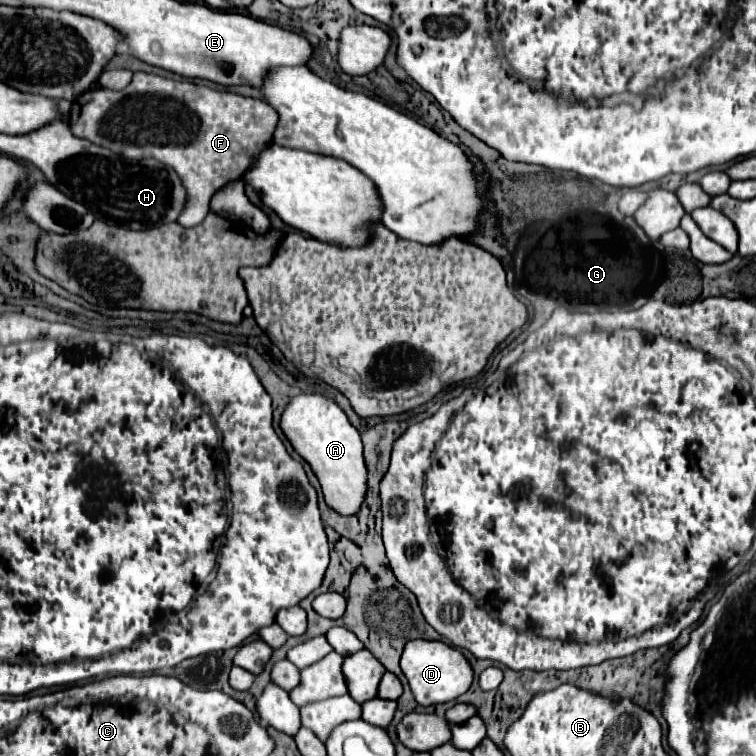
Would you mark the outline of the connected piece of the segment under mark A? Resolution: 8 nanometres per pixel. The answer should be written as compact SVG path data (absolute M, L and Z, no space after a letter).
M306 393L288 403L288 409L282 413L280 427L294 451L308 461L318 477L326 505L344 517L356 515L368 491L368 469L362 455L360 433L350 425L344 411L332 399Z

